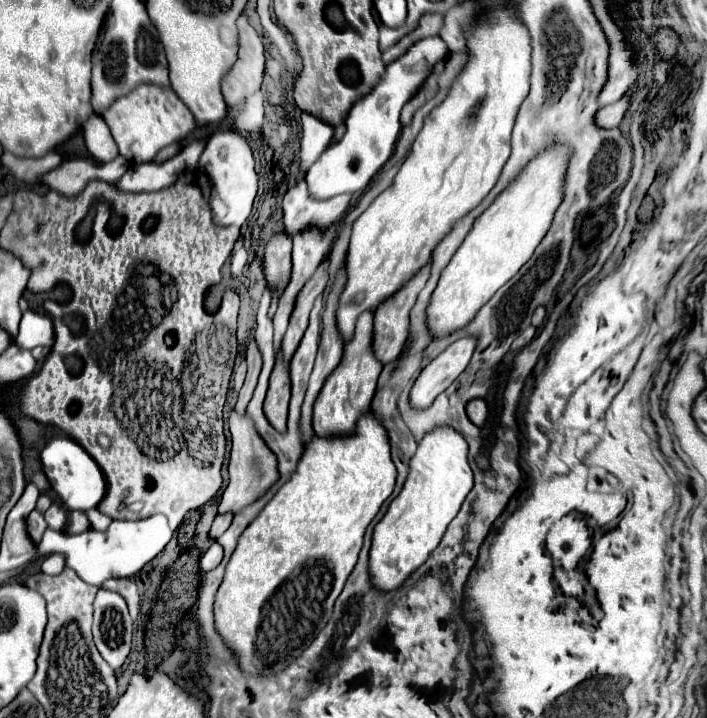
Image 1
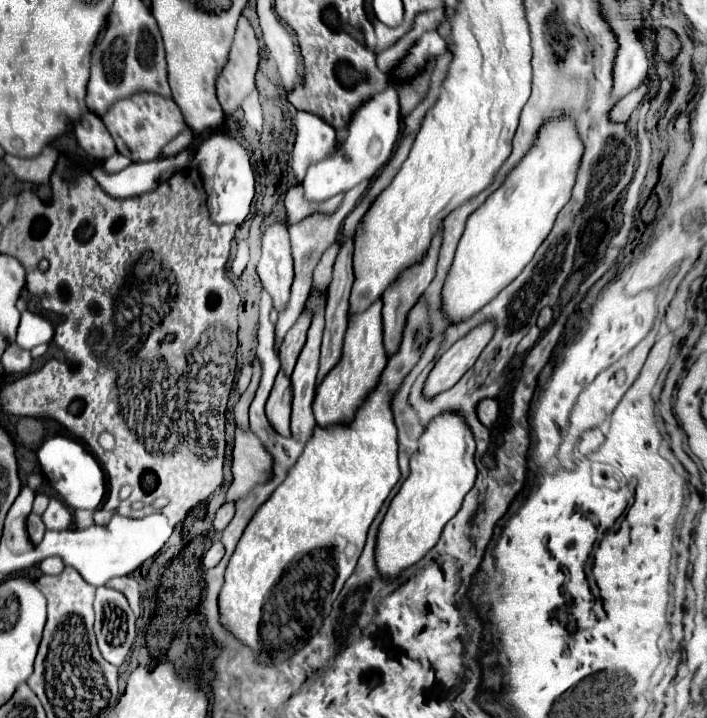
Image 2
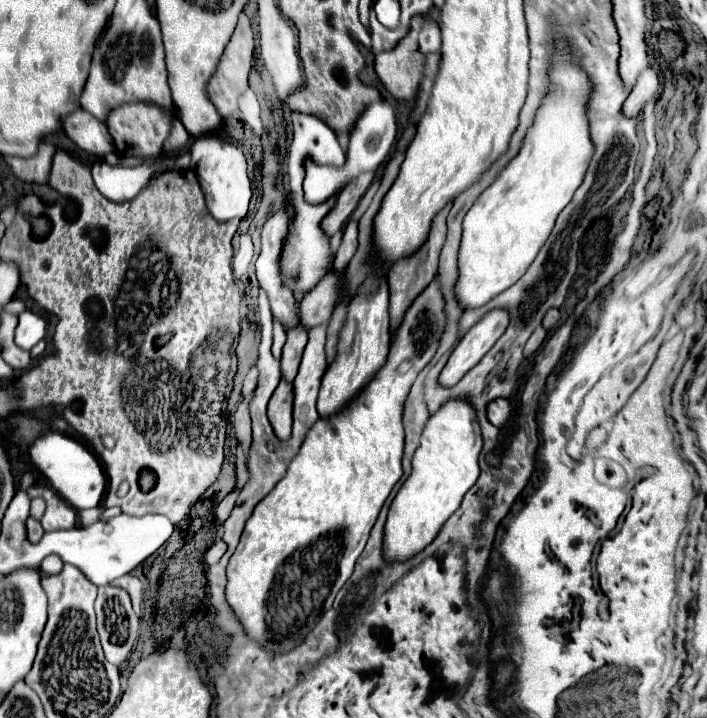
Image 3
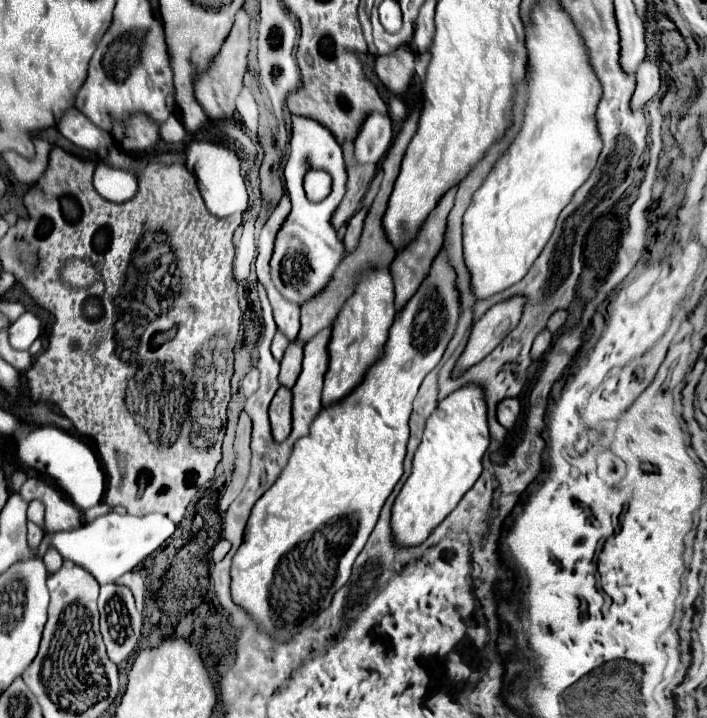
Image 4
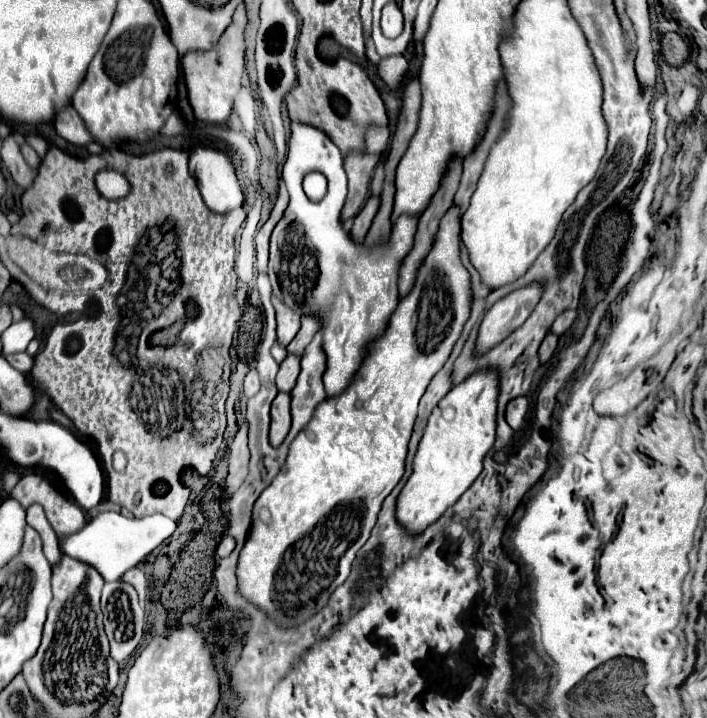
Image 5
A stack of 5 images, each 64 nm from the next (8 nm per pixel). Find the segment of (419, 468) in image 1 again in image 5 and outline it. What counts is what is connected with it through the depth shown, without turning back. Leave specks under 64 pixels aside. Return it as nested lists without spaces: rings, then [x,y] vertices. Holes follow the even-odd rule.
[[[482,368],[456,384],[432,410],[414,456],[414,472],[402,488],[396,518],[408,532],[422,532],[452,506],[482,472],[482,460],[494,446],[498,414],[498,370]]]

